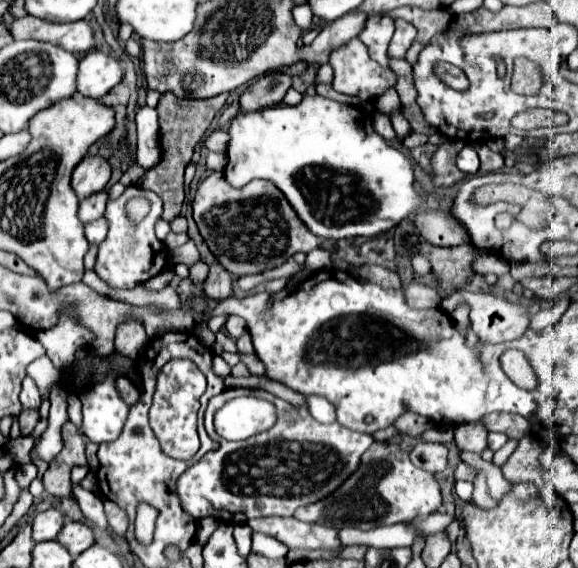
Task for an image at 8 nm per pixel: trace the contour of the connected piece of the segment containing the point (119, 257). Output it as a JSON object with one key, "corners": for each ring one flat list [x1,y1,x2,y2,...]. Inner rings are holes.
{"corners":[[133,185,127,187,121,197,107,203,105,221,109,225,109,233,107,233,107,239,99,245,99,255,97,255,97,263,95,263,95,271,105,283,109,283,111,287,119,287,119,289,131,289,135,285,146,282,147,277,157,275,165,267,167,249,155,237,155,221,161,217,161,211,163,211,161,199,157,199,157,195,153,191,145,191,145,189,133,187],[133,197,145,197,151,201,149,213,139,223,133,223,127,215,127,201]]}

